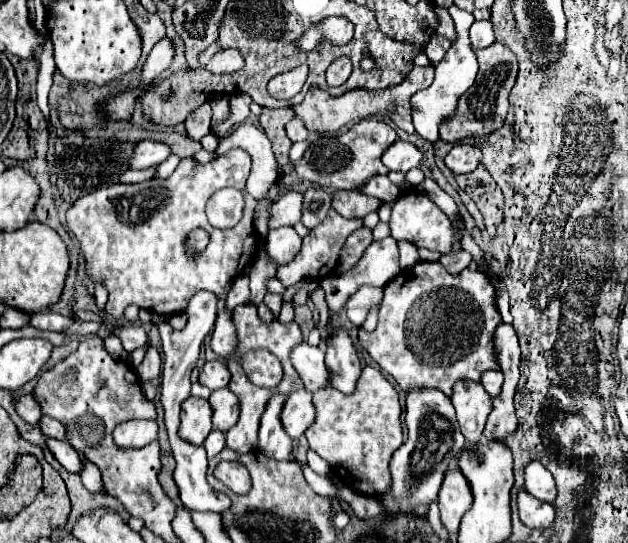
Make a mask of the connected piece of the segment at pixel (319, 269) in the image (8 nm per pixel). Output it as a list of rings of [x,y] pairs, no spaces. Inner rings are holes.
[[[331,208],[325,221],[323,221],[319,227],[315,227],[315,229],[303,239],[303,247],[301,247],[301,251],[297,253],[297,257],[295,257],[291,263],[287,263],[287,265],[283,265],[283,267],[277,269],[277,279],[279,279],[285,287],[291,287],[291,285],[295,285],[297,281],[303,281],[303,279],[311,281],[311,279],[323,279],[323,277],[331,275],[333,269],[337,267],[339,251],[341,251],[341,247],[343,247],[347,235],[353,233],[355,229],[361,229],[361,227],[363,227],[363,221],[361,221],[361,219],[344,218]]]

